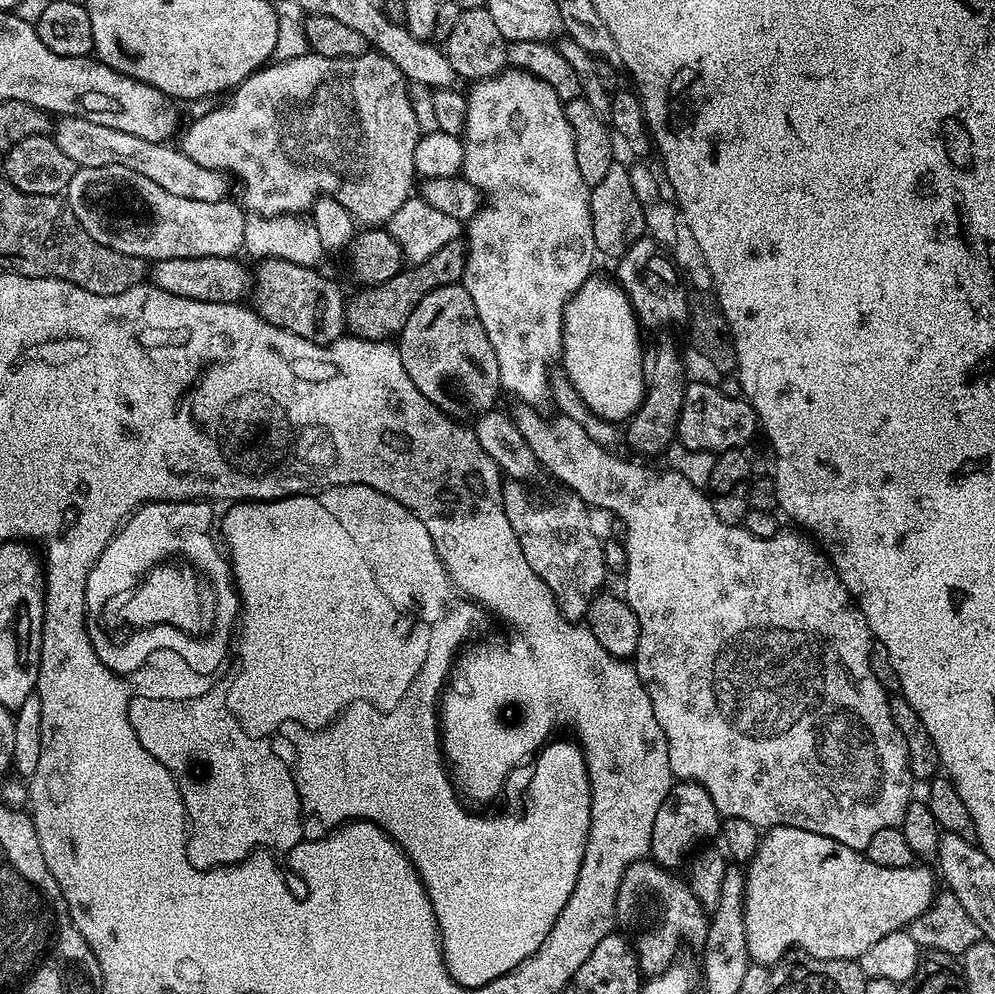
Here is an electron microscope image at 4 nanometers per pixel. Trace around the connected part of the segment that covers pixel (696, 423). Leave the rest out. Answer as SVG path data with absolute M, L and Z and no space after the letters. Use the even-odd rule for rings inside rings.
M689 383L684 389L680 417L676 420L675 439L684 447L715 454L731 448L743 449L744 443L758 432L758 417L752 405L740 396L727 396L712 384Z

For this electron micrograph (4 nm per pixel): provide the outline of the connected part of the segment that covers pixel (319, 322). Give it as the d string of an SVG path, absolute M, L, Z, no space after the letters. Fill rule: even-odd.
M264 258L254 268L250 300L254 311L266 322L287 332L298 334L315 344L333 344L345 335L344 305L346 296L332 280L327 280L315 267L295 264L278 258Z

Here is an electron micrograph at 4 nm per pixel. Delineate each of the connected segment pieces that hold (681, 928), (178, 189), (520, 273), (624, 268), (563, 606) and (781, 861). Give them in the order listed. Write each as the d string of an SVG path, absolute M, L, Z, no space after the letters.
M651 859L637 860L624 871L624 877L616 899L617 909L624 908L664 908L653 924L648 924L637 936L634 936L634 951L640 957L640 971L644 974L665 972L677 959L676 951L680 940L689 940L699 945L708 933L709 917L706 909L700 905L687 879L676 877L675 871L661 868Z
M81 116L59 117L54 124L54 139L58 150L74 158L76 165L81 168L126 166L150 178L150 182L158 182L162 190L170 190L170 194L178 194L178 198L190 198L198 202L218 202L229 195L228 188L224 185L225 177L221 173L206 166L198 166L194 158L190 158L179 147L168 142L162 144L146 142L146 138L134 138L134 134L122 134L122 130L90 122Z
M511 66L504 71L485 80L477 80L466 92L466 118L462 140L464 146L464 164L462 175L486 197L486 203L481 206L466 224L466 247L468 256L464 267L464 289L474 298L474 310L478 310L478 318L482 318L482 326L490 338L490 346L494 346L494 354L498 354L498 374L500 387L505 393L520 399L521 405L537 410L543 409L543 404L549 403L550 375L548 367L559 361L564 347L564 307L568 299L593 275L592 259L598 256L594 242L594 226L590 210L590 185L582 182L582 174L578 174L578 164L574 162L574 134L570 130L570 122L566 122L564 101L546 82L528 72L520 71Z
M641 238L619 257L615 283L628 296L632 312L641 329L668 328L671 324L683 325L690 316L690 303L684 288L680 285L680 276L674 265L668 261L663 247L651 238Z
M505 479L502 484L502 502L506 510L506 518L510 518L510 526L514 526L514 534L518 538L518 546L522 546L522 554L526 554L526 562L530 562L530 570L542 578L542 582L554 594L554 602L558 610L567 620L580 622L588 615L590 602L597 592L605 587L604 576L604 546L601 537L596 537L592 529L592 520L588 517L589 505L585 504L581 496L563 494L553 500L535 500L527 492L525 485L518 480Z
M794 826L769 828L761 835L758 850L754 854L754 858L748 861L744 874L744 921L746 922L749 961L772 966L783 960L793 950L799 950L805 952L807 956L823 960L859 961L860 956L866 954L866 950L870 950L870 946L874 946L874 942L886 938L886 934L894 934L907 929L908 925L914 922L914 918L918 918L918 914L922 914L930 907L938 895L938 887L936 888L938 876L933 869L932 872L928 868L919 868L919 866L910 868L874 866L874 862L870 862L870 858L864 855L863 851L846 846L834 838L826 838L826 834L814 834L810 830L802 830Z

